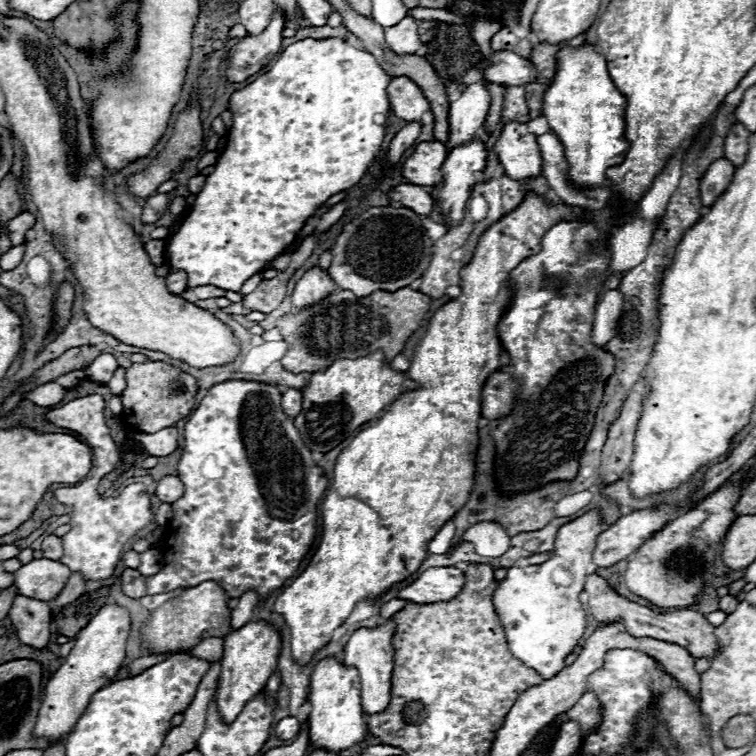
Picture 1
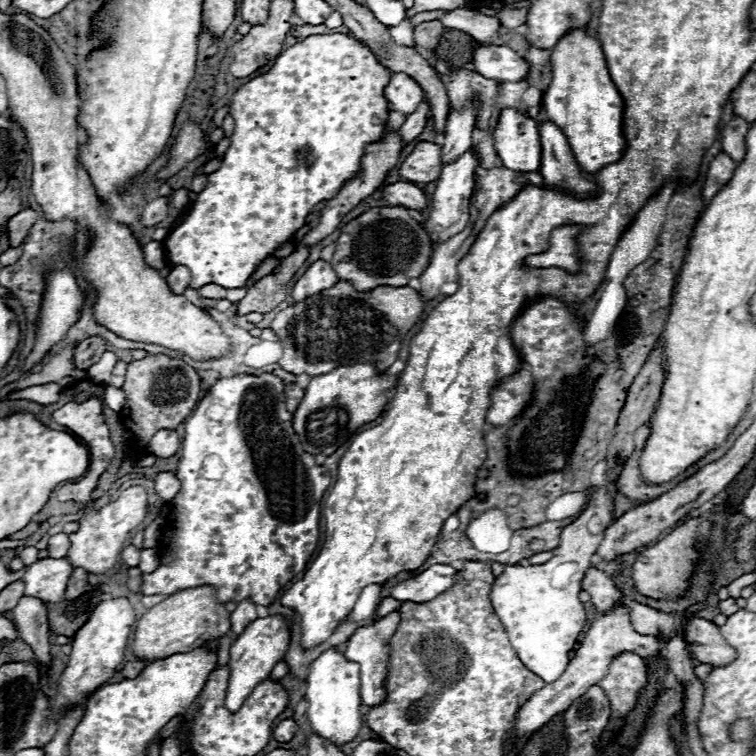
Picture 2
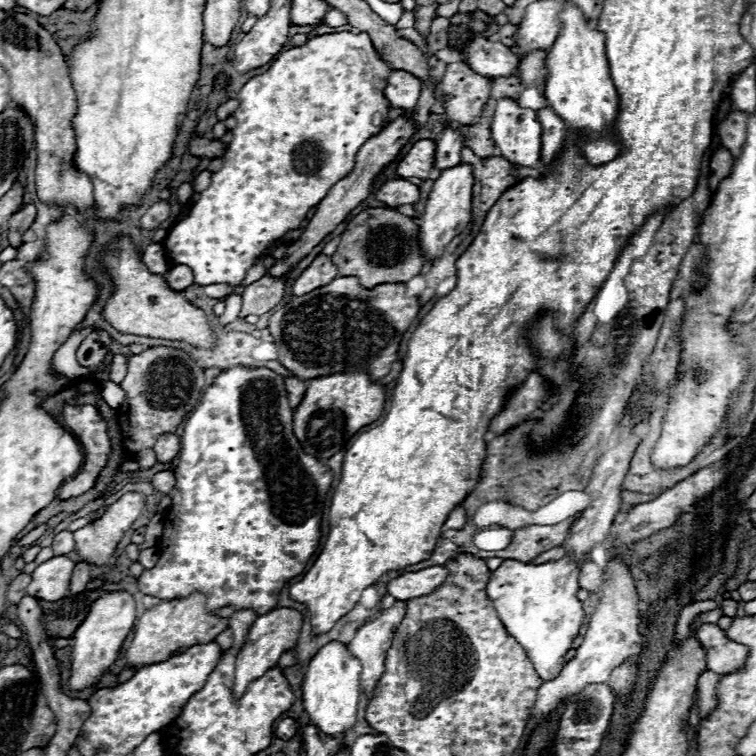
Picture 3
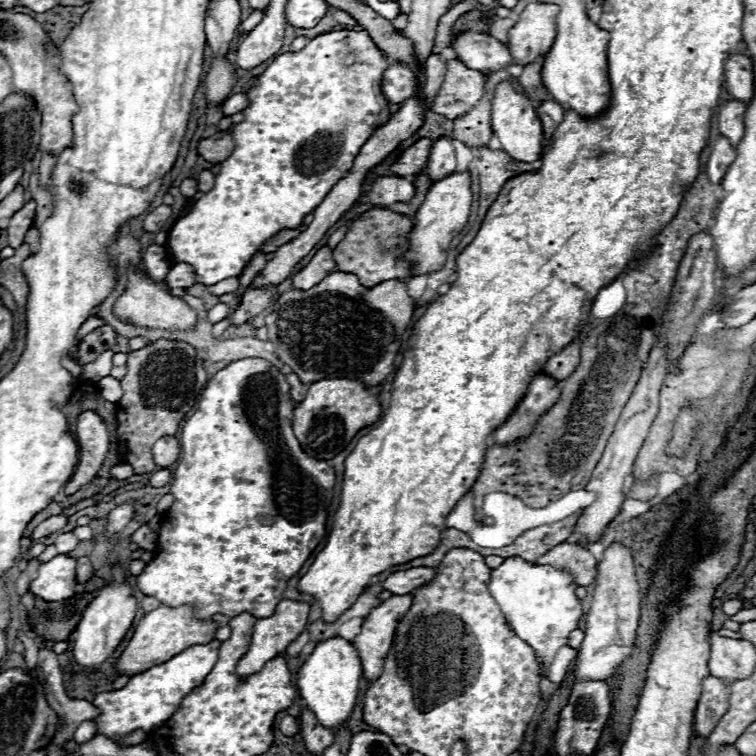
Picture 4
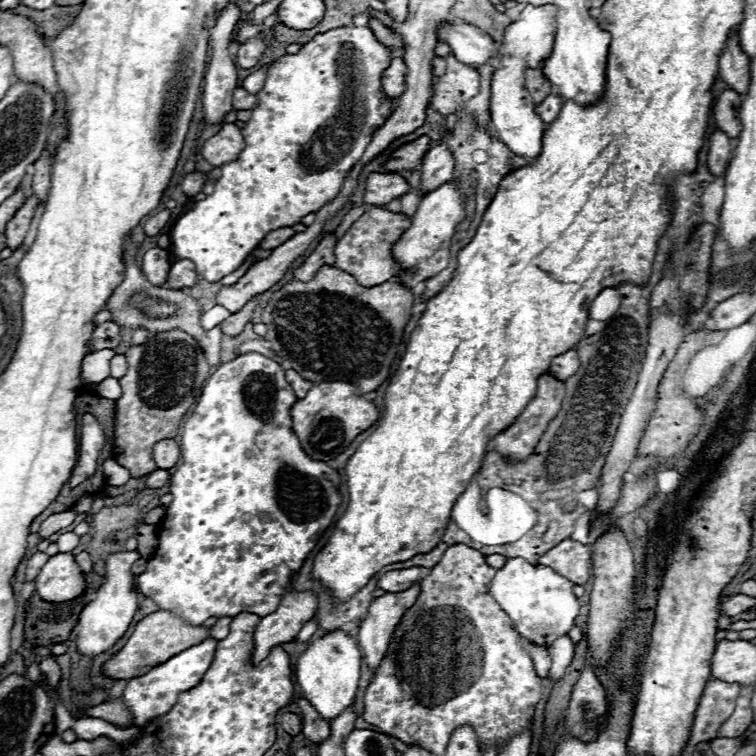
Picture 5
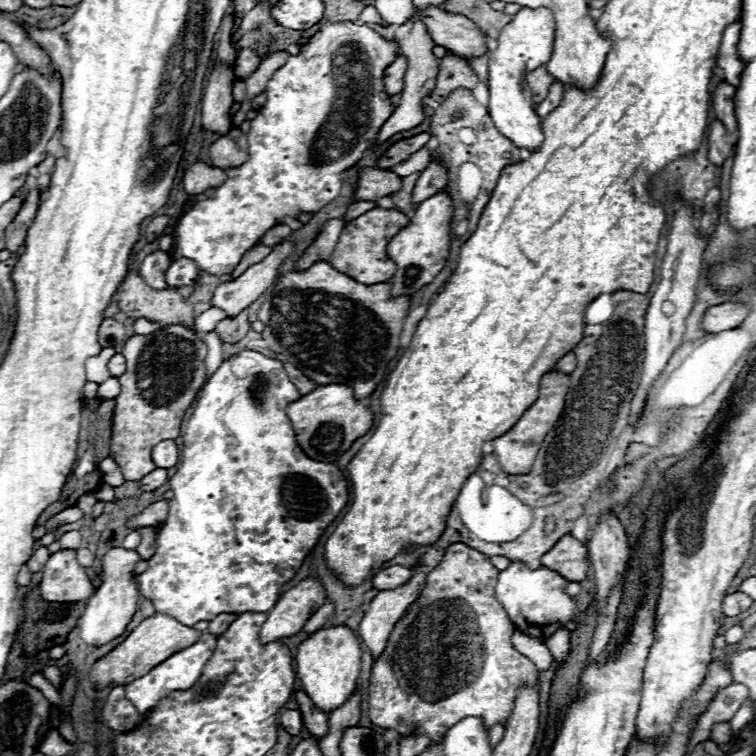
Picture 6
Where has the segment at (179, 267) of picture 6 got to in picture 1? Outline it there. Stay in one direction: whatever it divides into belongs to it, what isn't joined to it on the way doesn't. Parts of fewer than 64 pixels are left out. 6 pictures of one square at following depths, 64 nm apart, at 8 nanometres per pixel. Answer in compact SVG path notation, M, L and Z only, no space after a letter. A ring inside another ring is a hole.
M176 270L176 272L170 272L166 276L166 286L172 294L182 294L184 290L188 290L188 278L186 278L186 272L184 270Z

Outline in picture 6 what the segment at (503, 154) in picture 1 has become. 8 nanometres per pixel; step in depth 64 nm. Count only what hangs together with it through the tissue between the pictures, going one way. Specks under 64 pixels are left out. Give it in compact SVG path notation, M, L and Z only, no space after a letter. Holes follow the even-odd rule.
M522 8L510 24L506 24L498 36L498 46L488 54L488 114L500 134L510 138L514 146L536 150L540 148L544 134L540 128L540 118L534 112L532 94L524 88L526 72L544 66L550 60L554 44L554 18L548 8L530 10Z

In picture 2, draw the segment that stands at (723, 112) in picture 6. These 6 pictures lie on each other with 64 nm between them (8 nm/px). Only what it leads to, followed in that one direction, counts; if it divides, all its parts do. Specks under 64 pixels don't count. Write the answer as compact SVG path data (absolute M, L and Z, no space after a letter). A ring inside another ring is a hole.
M734 116L722 130L722 150L736 162L740 162L746 154L746 132L748 132L748 122L744 118Z

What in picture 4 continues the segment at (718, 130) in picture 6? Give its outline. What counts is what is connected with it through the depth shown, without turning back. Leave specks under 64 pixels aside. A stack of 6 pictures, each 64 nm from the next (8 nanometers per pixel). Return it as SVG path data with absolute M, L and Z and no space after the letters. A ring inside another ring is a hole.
M716 136L712 154L706 164L706 174L708 174L710 182L720 182L726 176L730 164L734 162L734 156L736 156L736 152L730 146L730 142L726 142L726 138L722 138L722 136Z

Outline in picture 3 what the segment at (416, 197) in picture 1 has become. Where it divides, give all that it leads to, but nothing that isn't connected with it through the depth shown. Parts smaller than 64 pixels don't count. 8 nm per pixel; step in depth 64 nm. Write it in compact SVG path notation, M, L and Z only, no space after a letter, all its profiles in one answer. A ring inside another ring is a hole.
M394 178L394 180L386 180L380 184L380 188L376 190L376 200L384 202L390 208L402 206L402 204L414 204L418 200L418 186L404 180L404 178Z

